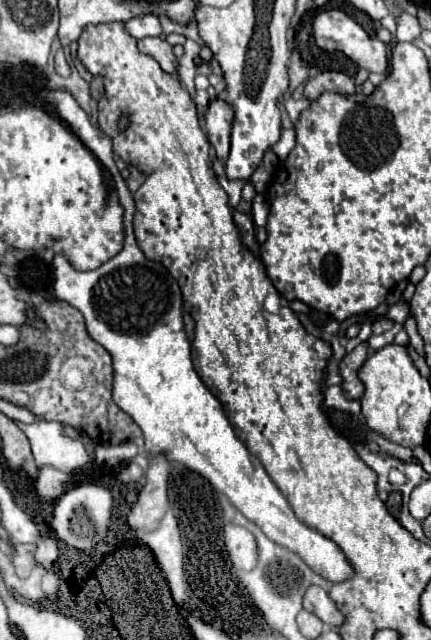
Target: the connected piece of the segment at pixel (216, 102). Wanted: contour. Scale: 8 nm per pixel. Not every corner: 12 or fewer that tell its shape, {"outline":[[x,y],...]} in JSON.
{"outline":[[209,102],[205,114],[209,142],[225,160],[229,154],[233,116],[229,102]]}

